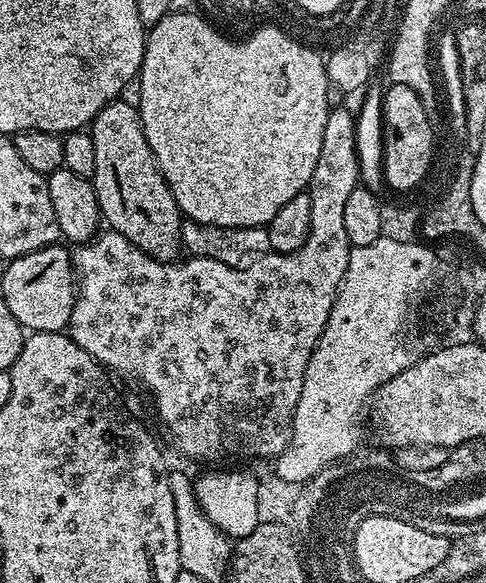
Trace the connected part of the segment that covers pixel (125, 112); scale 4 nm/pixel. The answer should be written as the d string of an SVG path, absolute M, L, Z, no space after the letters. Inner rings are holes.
M122 100L111 102L97 112L89 133L93 140L93 160L97 163L93 181L102 221L141 248L141 252L162 262L176 261L181 254L181 228L185 219L159 170L149 140L145 140L138 109Z

